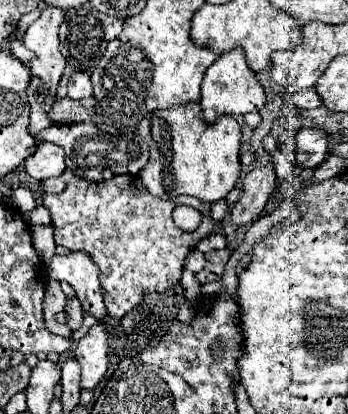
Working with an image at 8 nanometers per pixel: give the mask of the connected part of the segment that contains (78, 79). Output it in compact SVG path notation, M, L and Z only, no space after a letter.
M72 73L70 81L68 81L68 97L70 99L84 99L84 97L90 97L92 95L92 81L90 81L90 75L88 73Z

